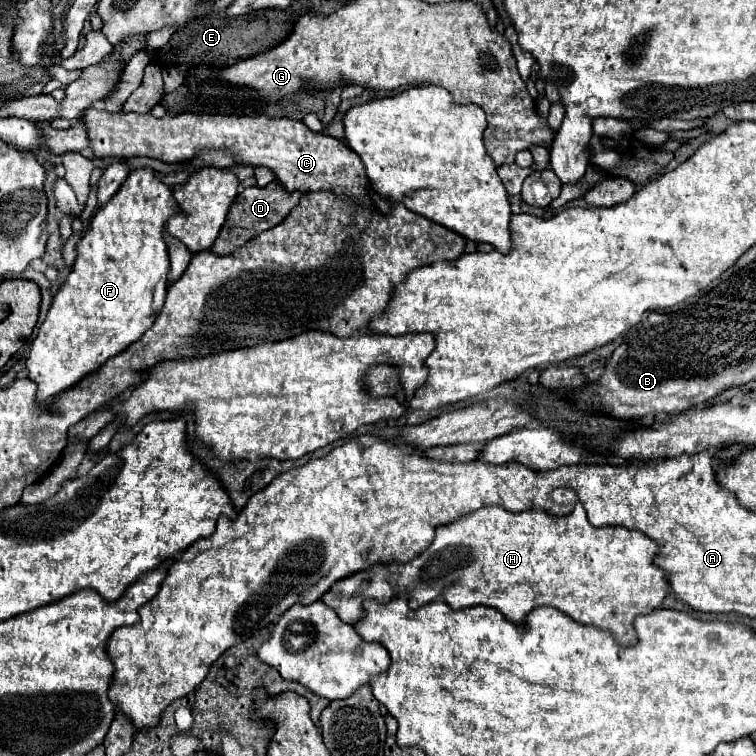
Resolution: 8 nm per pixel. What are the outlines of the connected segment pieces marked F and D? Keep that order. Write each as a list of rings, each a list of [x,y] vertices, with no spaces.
[[[142,167],[134,169],[116,195],[94,215],[90,229],[76,245],[76,259],[70,275],[56,293],[26,361],[28,377],[38,383],[38,403],[48,403],[50,397],[56,397],[62,389],[76,385],[84,375],[96,371],[104,361],[136,343],[154,325],[166,299],[170,271],[168,247],[162,233],[168,219],[180,213],[182,209],[172,197],[172,187],[160,181],[154,169]]]
[[[272,181],[266,187],[250,187],[250,189],[242,191],[238,195],[238,199],[234,201],[234,207],[230,207],[230,215],[228,215],[218,239],[214,241],[212,251],[216,255],[228,255],[228,253],[236,251],[238,247],[242,247],[250,239],[254,239],[262,231],[272,229],[274,225],[282,223],[288,217],[288,213],[292,211],[292,207],[298,205],[298,201],[300,201],[300,193],[286,193],[278,181]]]

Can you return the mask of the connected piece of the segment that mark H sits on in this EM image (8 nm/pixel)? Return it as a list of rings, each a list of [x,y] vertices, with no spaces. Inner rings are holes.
[[[576,503],[574,511],[562,519],[550,519],[542,515],[542,511],[526,511],[522,515],[510,515],[500,507],[484,507],[474,511],[474,515],[466,515],[466,519],[458,519],[450,525],[442,525],[436,529],[436,537],[428,549],[416,555],[408,563],[374,563],[366,571],[352,573],[330,587],[322,595],[322,603],[338,613],[344,623],[358,623],[364,615],[364,601],[376,599],[378,603],[388,603],[392,593],[410,595],[410,603],[428,605],[436,597],[444,597],[454,610],[464,609],[470,605],[488,605],[498,609],[508,621],[516,625],[524,625],[522,621],[530,611],[542,605],[550,605],[572,617],[576,623],[594,625],[602,631],[608,631],[620,645],[630,647],[636,643],[634,619],[638,615],[646,615],[660,607],[662,599],[668,593],[666,579],[662,571],[652,563],[656,555],[656,543],[640,531],[630,531],[622,527],[590,527],[586,523],[586,511],[580,503]]]

